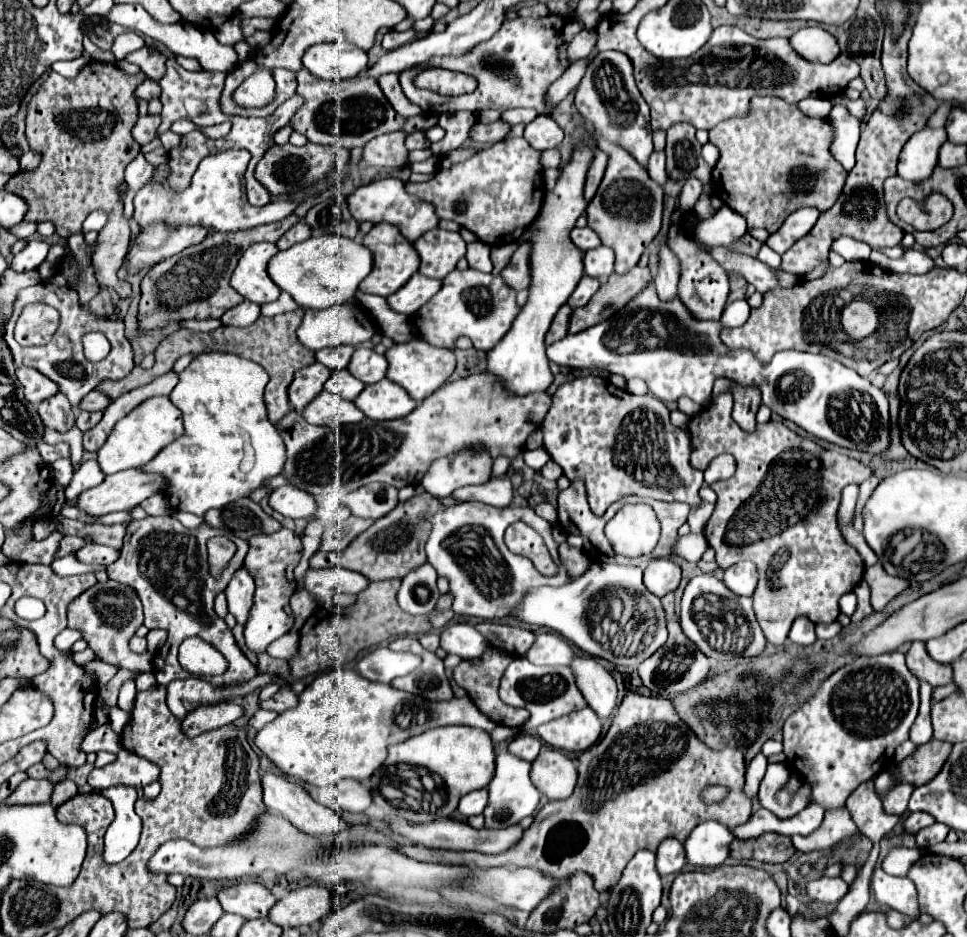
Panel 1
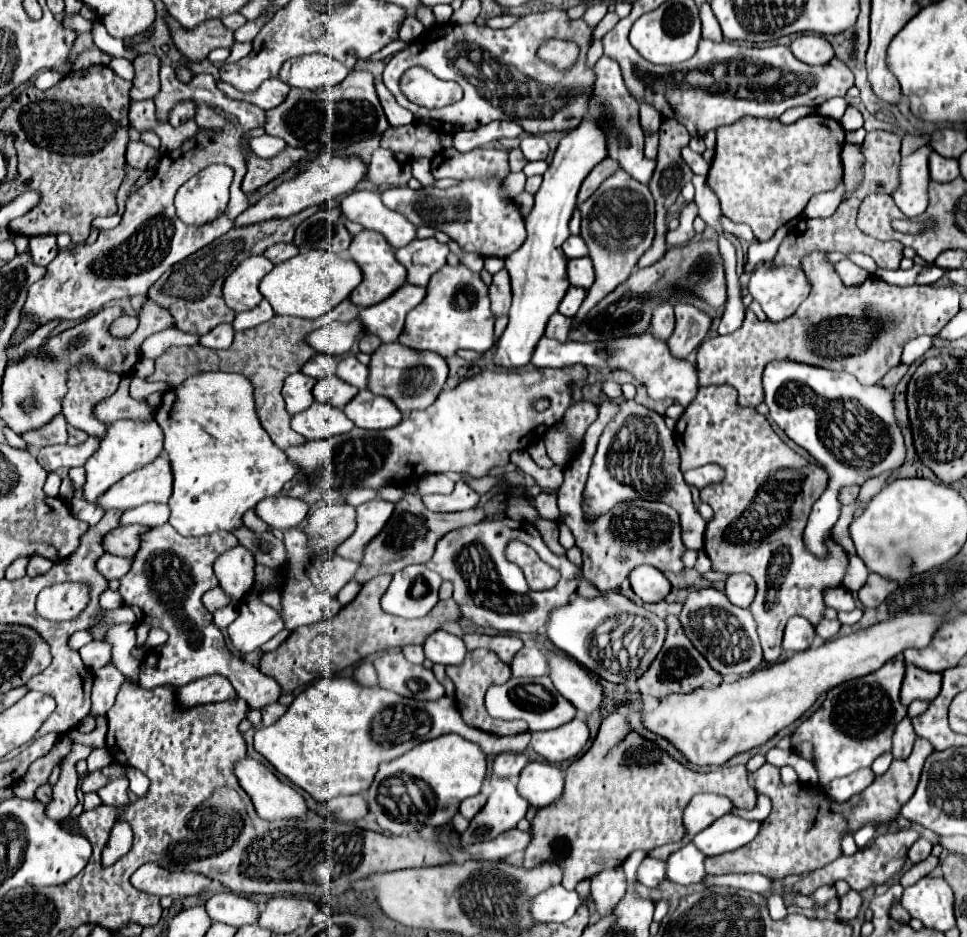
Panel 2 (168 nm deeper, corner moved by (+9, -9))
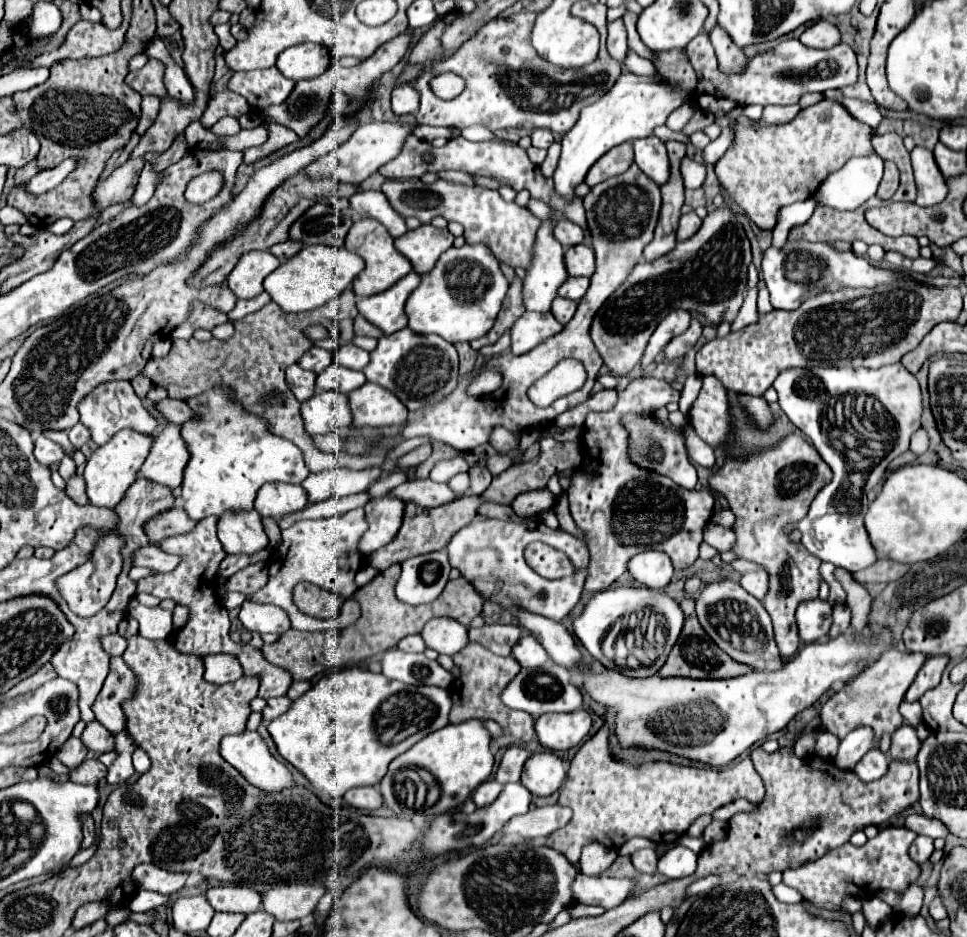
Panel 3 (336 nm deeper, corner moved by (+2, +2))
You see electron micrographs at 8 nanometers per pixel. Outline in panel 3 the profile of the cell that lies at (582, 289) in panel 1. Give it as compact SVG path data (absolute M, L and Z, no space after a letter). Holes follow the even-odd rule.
M567 278L567 282L559 288L559 296L579 302L589 288L589 278Z

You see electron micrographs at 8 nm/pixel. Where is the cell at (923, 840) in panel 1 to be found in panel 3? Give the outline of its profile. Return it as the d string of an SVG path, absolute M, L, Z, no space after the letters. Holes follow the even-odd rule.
M917 836L915 842L909 848L909 856L917 864L923 864L925 860L929 860L931 854L933 854L933 838L929 838L929 836Z

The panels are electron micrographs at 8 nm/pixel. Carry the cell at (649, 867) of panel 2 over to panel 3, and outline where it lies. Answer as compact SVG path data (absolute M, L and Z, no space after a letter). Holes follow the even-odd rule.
M639 850L631 856L631 862L633 866L639 870L639 872L645 872L645 874L655 874L657 872L657 862L659 862L659 856L655 850Z

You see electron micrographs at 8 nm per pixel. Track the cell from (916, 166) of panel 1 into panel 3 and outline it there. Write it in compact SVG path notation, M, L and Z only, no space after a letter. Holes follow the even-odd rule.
M915 146L911 150L911 162L917 184L917 200L919 206L935 206L947 196L945 178L935 164L935 156L931 150L923 146Z

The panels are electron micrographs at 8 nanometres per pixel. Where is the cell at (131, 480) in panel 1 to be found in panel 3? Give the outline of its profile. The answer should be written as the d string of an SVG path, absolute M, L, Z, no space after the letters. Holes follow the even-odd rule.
M167 424L155 438L155 444L137 472L137 478L145 478L167 488L181 486L183 468L189 460L187 446L179 434L179 424Z

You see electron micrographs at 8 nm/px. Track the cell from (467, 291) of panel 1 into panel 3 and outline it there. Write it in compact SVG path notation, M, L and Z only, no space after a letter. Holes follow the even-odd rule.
M465 244L461 248L449 248L437 260L435 268L429 274L423 276L423 282L419 284L419 290L415 290L415 294L411 294L411 298L407 300L409 328L417 334L437 334L451 344L471 342L475 338L481 338L491 330L491 326L497 318L497 312L501 308L503 296L507 292L507 286L509 286L509 282L499 268L499 260L493 258L493 254L491 254L491 250L487 250L487 246Z

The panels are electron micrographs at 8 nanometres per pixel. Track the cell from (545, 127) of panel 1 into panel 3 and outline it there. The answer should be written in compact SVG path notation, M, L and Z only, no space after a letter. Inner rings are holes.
M533 130L531 140L535 148L549 148L553 144L553 134L551 130Z

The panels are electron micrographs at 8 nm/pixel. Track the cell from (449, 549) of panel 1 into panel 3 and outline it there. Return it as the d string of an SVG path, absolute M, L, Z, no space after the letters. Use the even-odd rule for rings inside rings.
M499 518L475 520L465 528L461 528L459 532L455 532L455 536L447 544L447 554L449 564L457 568L461 576L475 586L477 594L483 600L499 604L503 610L521 608L525 612L539 614L551 620L561 620L575 608L575 604L581 598L589 564L589 550L581 540L573 538L563 530L551 530L541 520L539 526L531 524L531 530L529 524L525 522L507 522ZM535 540L541 540L549 546L557 546L557 550L563 550L573 562L575 572L559 580L545 580L539 574L535 574L523 558L525 546Z

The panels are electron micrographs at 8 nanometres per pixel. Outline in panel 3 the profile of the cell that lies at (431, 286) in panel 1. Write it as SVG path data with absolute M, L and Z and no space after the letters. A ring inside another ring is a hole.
M409 272L405 278L401 278L395 286L391 286L383 294L357 298L357 310L363 318L367 318L377 328L381 328L383 334L393 334L407 326L405 302L419 284L421 284L421 276Z

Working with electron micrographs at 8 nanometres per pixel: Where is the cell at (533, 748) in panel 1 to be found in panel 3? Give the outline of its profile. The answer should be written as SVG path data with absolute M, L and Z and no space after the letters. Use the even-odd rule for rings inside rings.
M509 746L499 762L499 768L497 768L497 774L495 774L497 782L499 784L519 782L519 776L521 776L521 770L523 770L523 764L527 758L529 758L529 752L525 748Z

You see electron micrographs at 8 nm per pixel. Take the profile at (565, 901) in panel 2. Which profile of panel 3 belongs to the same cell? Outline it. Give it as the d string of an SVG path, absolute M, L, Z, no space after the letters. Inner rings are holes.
M577 874L571 884L573 900L591 906L603 906L605 910L619 906L633 888L633 880L629 878L607 878L607 876L585 876Z

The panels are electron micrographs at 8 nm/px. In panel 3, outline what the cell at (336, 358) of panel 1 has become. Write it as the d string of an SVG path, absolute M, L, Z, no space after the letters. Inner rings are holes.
M313 346L301 360L299 360L299 366L303 366L305 370L313 370L313 372L323 372L327 366L331 366L335 360L333 360L333 354L325 348L317 348Z

